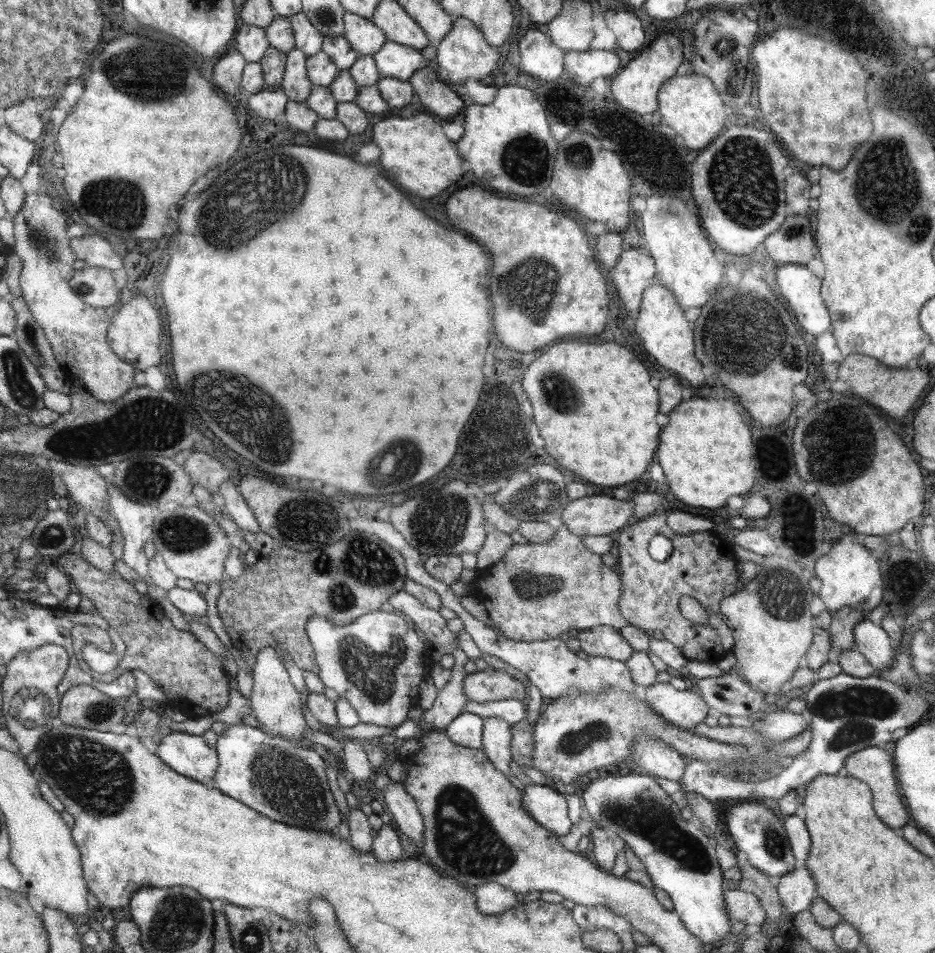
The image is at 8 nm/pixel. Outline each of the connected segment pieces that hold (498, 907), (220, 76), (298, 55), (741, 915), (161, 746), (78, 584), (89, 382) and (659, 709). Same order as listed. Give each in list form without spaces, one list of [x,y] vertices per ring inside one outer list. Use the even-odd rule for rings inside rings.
[[[498,883],[477,886],[474,896],[477,897],[478,909],[482,913],[488,913],[490,915],[506,912],[519,902],[513,890]]]
[[[232,49],[230,52],[226,53],[226,56],[218,58],[213,62],[213,79],[218,86],[219,90],[226,92],[226,94],[234,94],[232,98],[235,98],[236,94],[240,91],[241,80],[243,75],[244,67],[247,65],[247,60],[236,50]]]
[[[302,49],[287,52],[281,86],[289,101],[305,103],[312,94],[313,84],[308,74],[308,57]]]
[[[728,889],[725,894],[726,908],[731,922],[742,921],[747,924],[761,925],[766,921],[766,911],[751,892],[742,889]]]
[[[174,732],[161,736],[158,740],[158,756],[165,761],[166,765],[173,768],[182,776],[190,777],[192,780],[201,781],[207,786],[215,786],[214,776],[217,774],[220,757],[217,749],[208,746],[202,735],[192,735],[184,732]]]
[[[79,550],[62,555],[56,562],[73,579],[76,591],[82,597],[92,600],[96,609],[119,632],[126,644],[122,664],[113,673],[99,673],[86,660],[80,660],[86,672],[99,681],[113,683],[128,669],[142,670],[164,691],[165,700],[162,705],[167,710],[176,708],[188,718],[206,717],[214,712],[222,712],[228,706],[228,678],[222,670],[220,658],[216,658],[214,653],[206,649],[192,634],[188,634],[188,631],[176,630],[170,620],[164,618],[160,608],[156,608],[154,612],[152,598],[139,594],[119,572],[102,572]]]
[[[43,189],[28,195],[24,209],[15,218],[15,254],[24,262],[20,276],[23,298],[46,329],[46,337],[50,339],[56,358],[62,364],[62,369],[70,375],[70,380],[84,382],[89,392],[102,402],[116,402],[124,398],[134,384],[134,368],[122,360],[110,342],[110,327],[113,323],[111,312],[89,305],[74,290],[72,279],[78,271],[74,264],[79,257],[76,250],[72,250],[73,241],[68,236],[70,226],[66,218],[60,218],[60,214],[62,212],[54,208],[52,196]]]
[[[654,683],[648,687],[643,700],[654,708],[658,717],[682,731],[691,731],[704,723],[710,706],[706,700],[693,690],[676,690],[671,683]]]

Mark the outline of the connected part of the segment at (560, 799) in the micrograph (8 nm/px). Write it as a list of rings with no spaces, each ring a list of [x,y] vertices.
[[[526,785],[522,793],[525,796],[525,806],[538,824],[544,825],[557,836],[566,836],[574,826],[570,820],[570,800],[565,794],[551,786]]]

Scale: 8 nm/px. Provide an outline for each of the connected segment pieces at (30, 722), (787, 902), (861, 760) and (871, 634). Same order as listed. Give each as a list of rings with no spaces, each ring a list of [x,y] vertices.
[[[48,645],[34,652],[23,652],[7,667],[2,685],[4,718],[7,729],[22,746],[19,753],[26,759],[36,752],[44,735],[59,725],[63,702],[59,688],[71,669],[71,655],[66,648],[59,645]]]
[[[806,866],[782,876],[777,885],[777,891],[784,906],[793,915],[802,910],[809,910],[817,896],[814,876]]]
[[[868,746],[868,748],[852,753],[846,759],[844,768],[848,771],[848,776],[865,781],[869,785],[872,794],[874,794],[874,812],[878,814],[878,818],[882,818],[884,824],[890,824],[890,828],[902,828],[908,824],[908,812],[902,804],[892,756],[886,750],[882,747]]]
[[[864,618],[855,628],[855,648],[876,671],[892,667],[895,660],[895,649],[888,633]]]

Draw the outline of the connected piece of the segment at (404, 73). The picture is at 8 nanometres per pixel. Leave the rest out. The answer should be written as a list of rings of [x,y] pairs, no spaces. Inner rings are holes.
[[[392,41],[386,42],[373,57],[381,77],[396,78],[402,82],[409,81],[424,62],[418,49]]]

